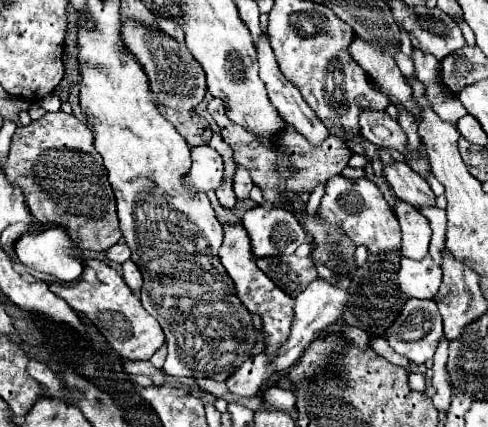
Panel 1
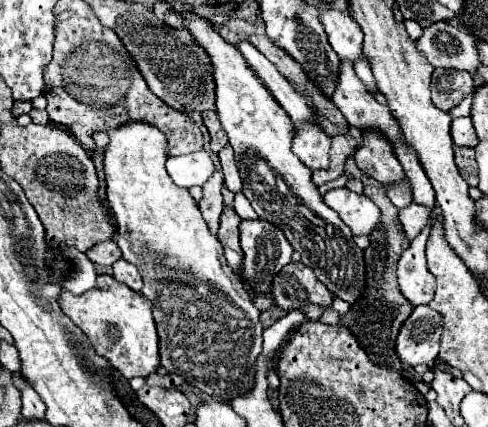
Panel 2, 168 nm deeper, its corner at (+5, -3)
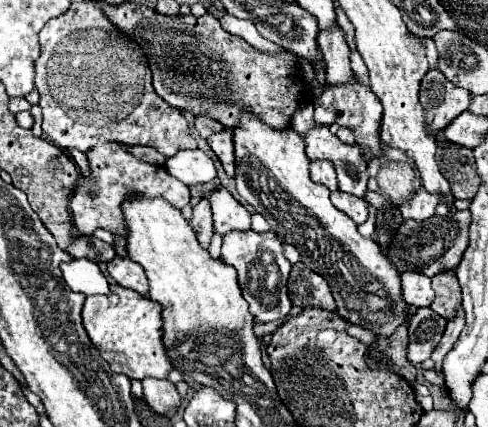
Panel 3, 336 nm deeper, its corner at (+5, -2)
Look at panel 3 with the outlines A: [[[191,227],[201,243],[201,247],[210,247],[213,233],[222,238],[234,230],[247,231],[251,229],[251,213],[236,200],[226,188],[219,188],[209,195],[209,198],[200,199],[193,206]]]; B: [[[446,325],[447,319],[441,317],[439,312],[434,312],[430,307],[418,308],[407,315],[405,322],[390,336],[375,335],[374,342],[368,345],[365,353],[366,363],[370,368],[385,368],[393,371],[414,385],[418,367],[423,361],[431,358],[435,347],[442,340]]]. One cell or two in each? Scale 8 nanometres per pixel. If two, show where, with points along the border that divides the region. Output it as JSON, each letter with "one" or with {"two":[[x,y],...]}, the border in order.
{"A":{"two":[[209,198],[212,225],[215,231]]},"B":{"two":[[410,315],[406,329],[406,357],[417,367]]}}

